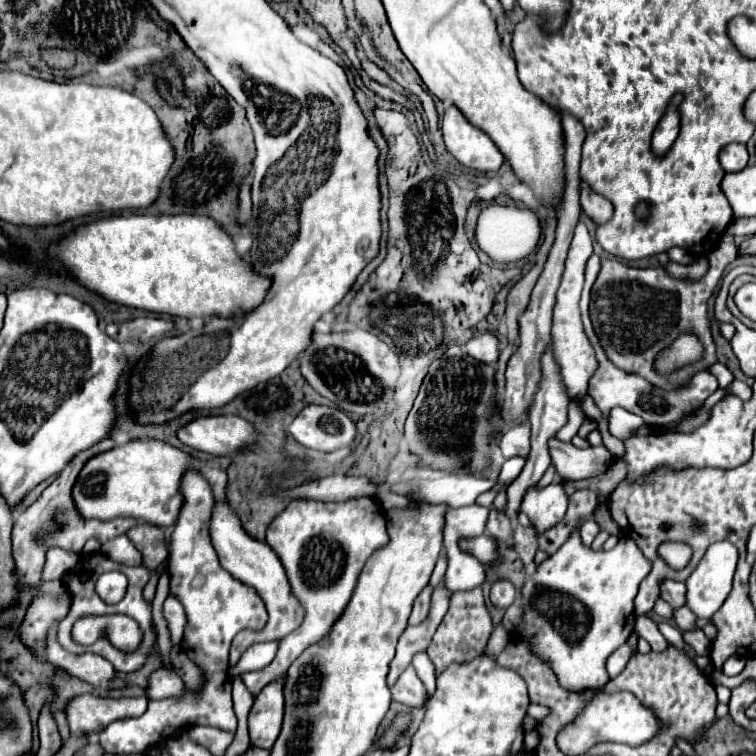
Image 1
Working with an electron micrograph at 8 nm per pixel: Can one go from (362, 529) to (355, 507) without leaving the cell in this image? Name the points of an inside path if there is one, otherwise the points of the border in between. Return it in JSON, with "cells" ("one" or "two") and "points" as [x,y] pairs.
{"cells":"one","points":[[360,518]]}

